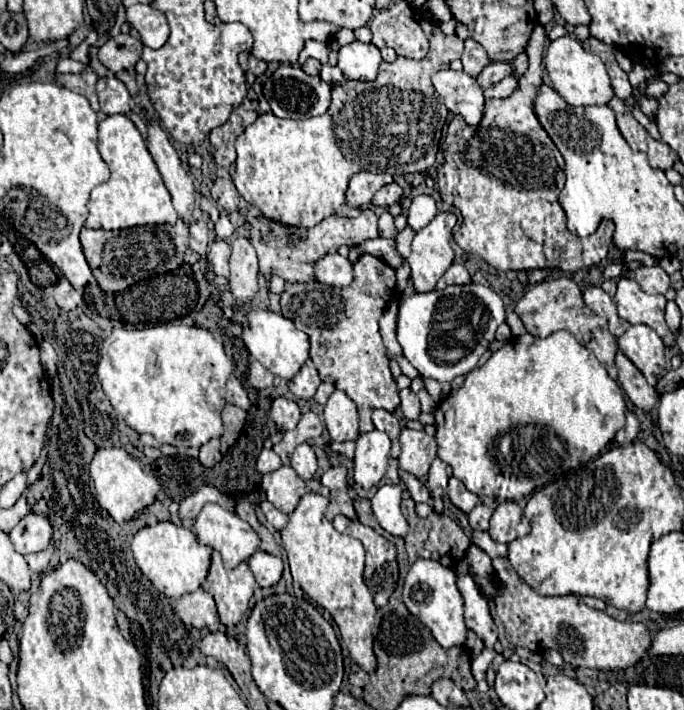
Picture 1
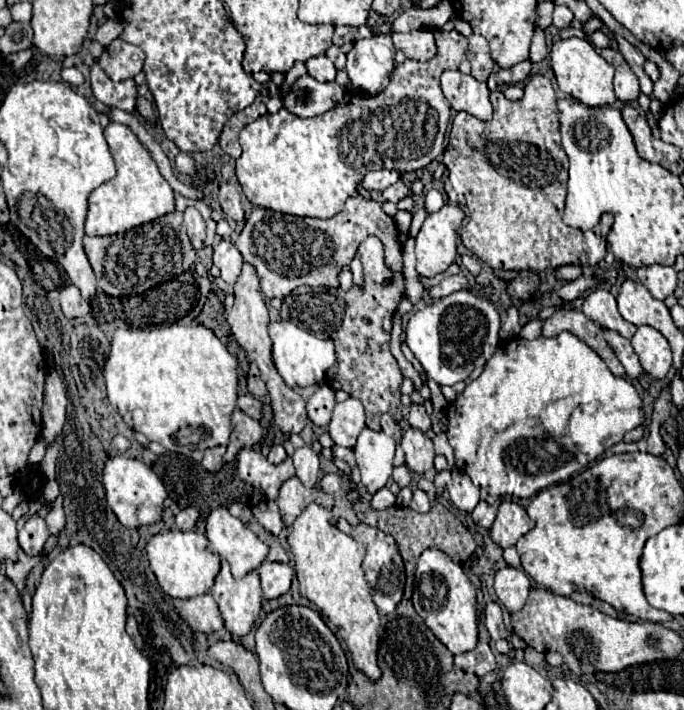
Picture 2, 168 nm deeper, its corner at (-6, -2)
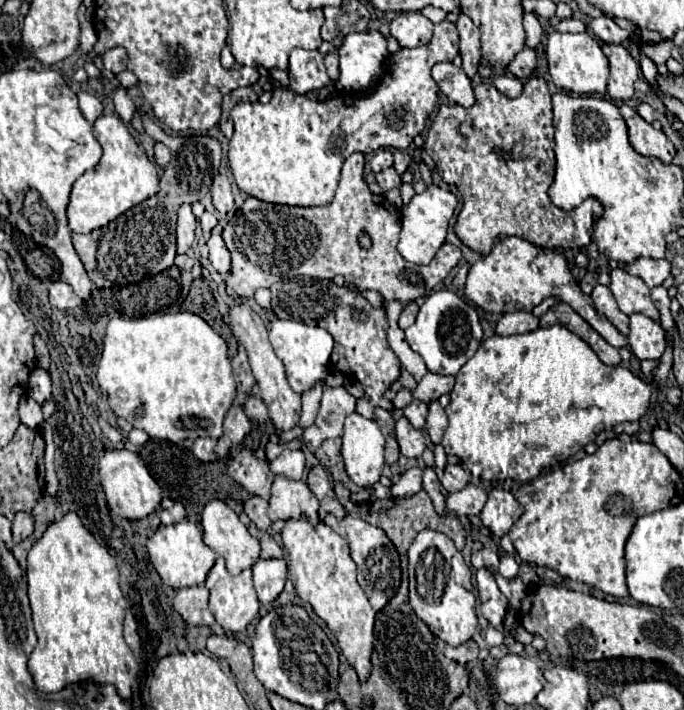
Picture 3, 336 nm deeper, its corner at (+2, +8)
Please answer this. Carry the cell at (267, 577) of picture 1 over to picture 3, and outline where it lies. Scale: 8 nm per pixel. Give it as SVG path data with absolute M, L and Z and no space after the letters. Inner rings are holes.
M258 559L252 571L254 571L254 589L260 603L274 601L286 583L286 561L284 559Z

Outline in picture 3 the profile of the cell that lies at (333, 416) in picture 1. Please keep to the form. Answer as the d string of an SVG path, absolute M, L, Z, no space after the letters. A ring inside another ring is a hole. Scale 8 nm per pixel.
M326 387L314 425L304 431L304 445L314 453L324 439L342 437L344 419L356 411L356 399L346 387Z

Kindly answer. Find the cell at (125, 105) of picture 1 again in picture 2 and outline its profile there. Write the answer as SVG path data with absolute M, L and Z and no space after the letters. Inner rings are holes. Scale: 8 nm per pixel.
M98 63L92 65L92 91L94 97L110 107L122 109L126 113L136 113L136 83L134 79L124 79L114 83L102 69Z

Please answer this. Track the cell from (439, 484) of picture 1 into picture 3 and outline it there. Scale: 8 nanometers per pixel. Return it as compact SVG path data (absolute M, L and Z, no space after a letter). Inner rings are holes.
M432 401L428 405L428 415L426 418L425 429L432 439L434 445L441 443L444 431L448 425L448 417L438 401Z

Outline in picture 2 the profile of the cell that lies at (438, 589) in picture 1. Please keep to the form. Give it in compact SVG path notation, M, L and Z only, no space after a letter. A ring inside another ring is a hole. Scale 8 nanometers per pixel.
M426 549L418 557L414 597L416 613L424 619L430 631L454 653L472 651L478 643L478 617L476 617L476 587L468 579L462 565L454 563L450 555L438 549Z

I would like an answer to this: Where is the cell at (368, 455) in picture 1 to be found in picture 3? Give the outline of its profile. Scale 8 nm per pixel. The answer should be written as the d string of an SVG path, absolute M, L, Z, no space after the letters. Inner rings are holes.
M352 413L346 417L344 423L344 435L342 435L342 455L346 463L346 473L358 487L374 485L384 469L384 435L376 421L364 419L358 413Z

